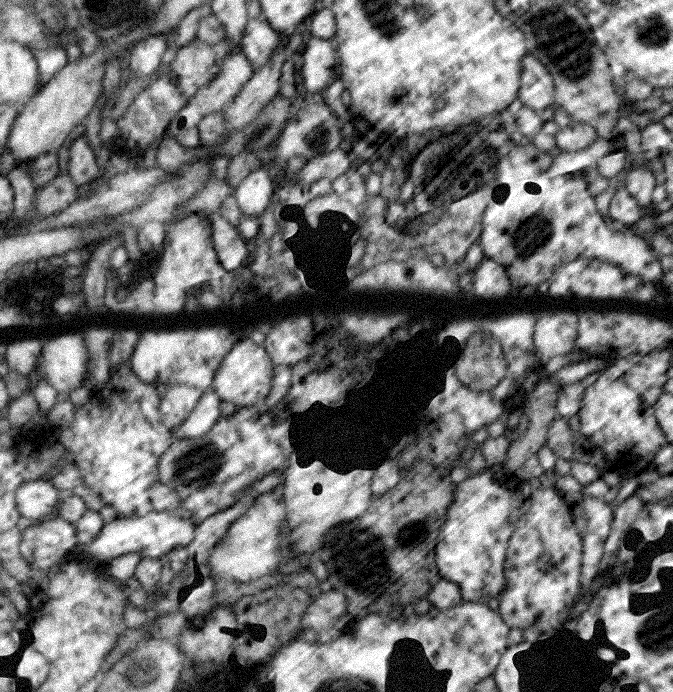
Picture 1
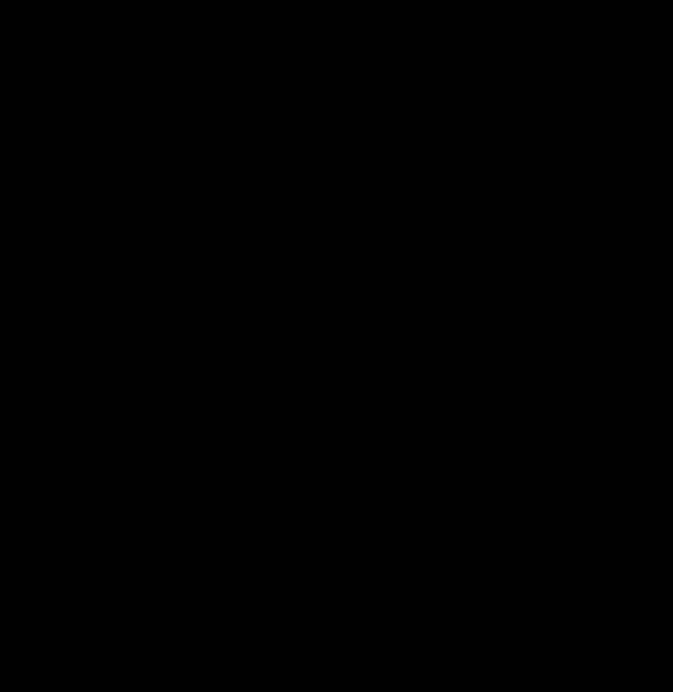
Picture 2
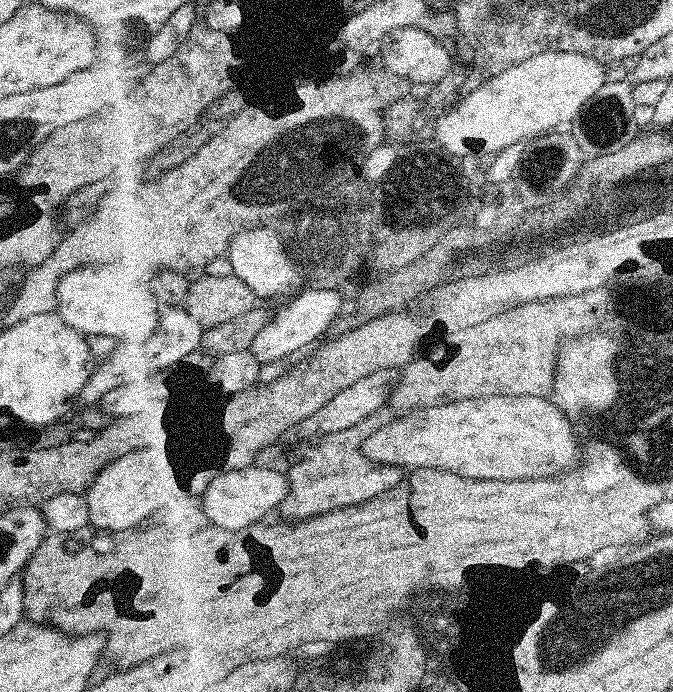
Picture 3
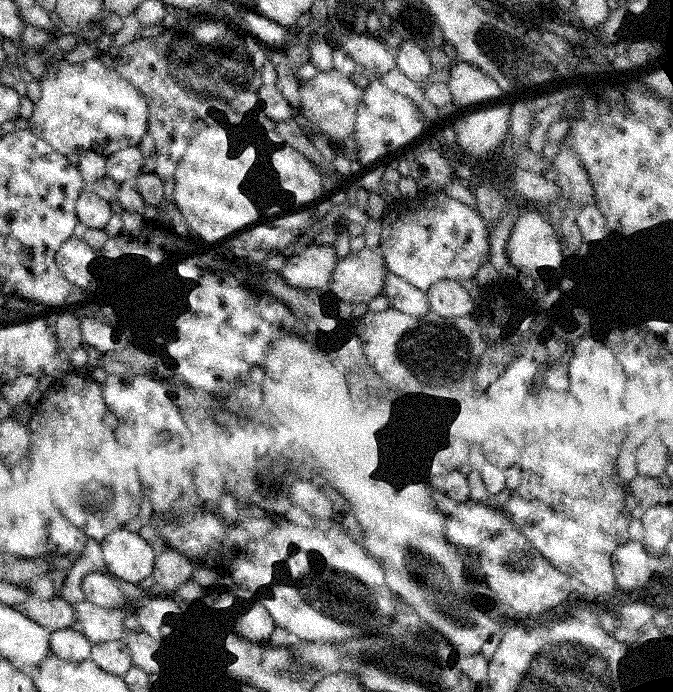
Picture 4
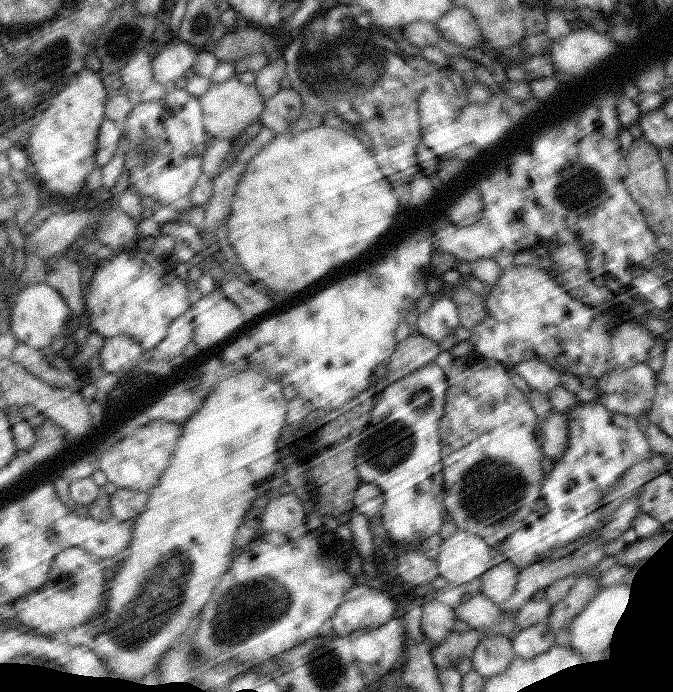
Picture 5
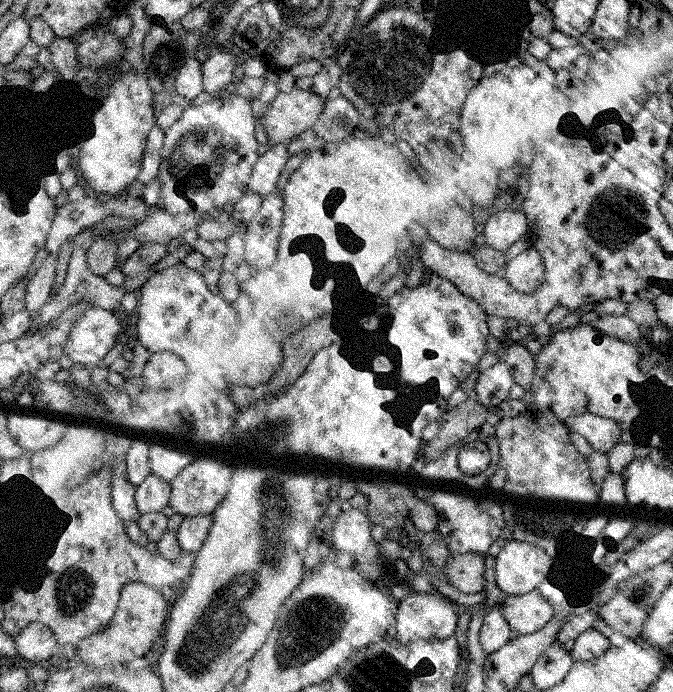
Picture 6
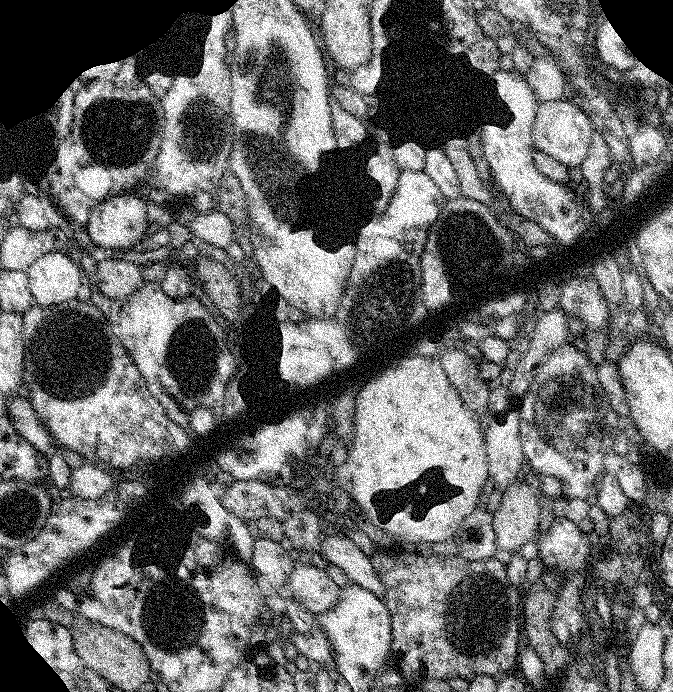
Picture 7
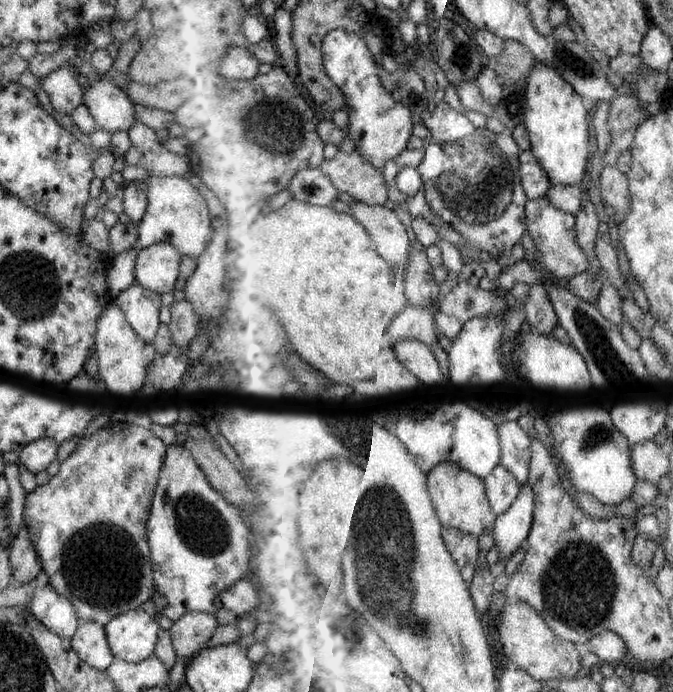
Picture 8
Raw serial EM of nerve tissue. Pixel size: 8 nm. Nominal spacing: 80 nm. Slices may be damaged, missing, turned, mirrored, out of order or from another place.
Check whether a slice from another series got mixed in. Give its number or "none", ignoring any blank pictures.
3

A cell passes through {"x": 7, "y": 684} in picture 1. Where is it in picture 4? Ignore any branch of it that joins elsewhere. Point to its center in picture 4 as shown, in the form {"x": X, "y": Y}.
{"x": 659, "y": 524}

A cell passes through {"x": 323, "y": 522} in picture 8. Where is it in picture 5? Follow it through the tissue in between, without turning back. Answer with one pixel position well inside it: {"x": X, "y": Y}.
{"x": 182, "y": 543}

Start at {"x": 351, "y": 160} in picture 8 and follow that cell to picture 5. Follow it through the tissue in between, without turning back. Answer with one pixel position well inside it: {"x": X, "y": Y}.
{"x": 225, "y": 110}

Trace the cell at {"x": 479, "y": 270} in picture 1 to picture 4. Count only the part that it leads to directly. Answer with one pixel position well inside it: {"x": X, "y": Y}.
{"x": 123, "y": 165}

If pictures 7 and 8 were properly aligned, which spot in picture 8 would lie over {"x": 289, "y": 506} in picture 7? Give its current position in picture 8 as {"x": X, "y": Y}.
{"x": 191, "y": 340}

